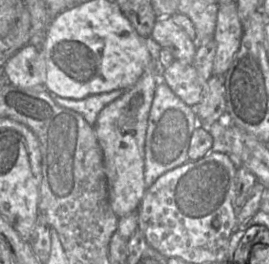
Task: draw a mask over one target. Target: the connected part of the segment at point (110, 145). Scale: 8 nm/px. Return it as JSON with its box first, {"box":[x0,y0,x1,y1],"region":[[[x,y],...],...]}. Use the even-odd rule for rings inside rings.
{"box":[93,36,164,218],"region":[[[150,36],[146,41],[150,60],[145,72],[132,87],[124,91],[121,97],[100,111],[93,126],[103,152],[109,203],[119,218],[137,211],[147,189],[144,183],[144,144],[155,89],[162,79],[164,68],[159,62],[161,47]]]}

